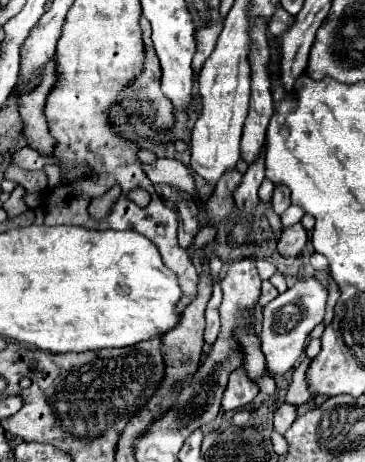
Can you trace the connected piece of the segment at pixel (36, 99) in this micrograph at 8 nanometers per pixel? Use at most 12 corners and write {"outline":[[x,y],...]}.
{"outline":[[56,58],[44,64],[42,82],[20,96],[28,146],[44,156],[56,148],[46,98],[58,82]]}

